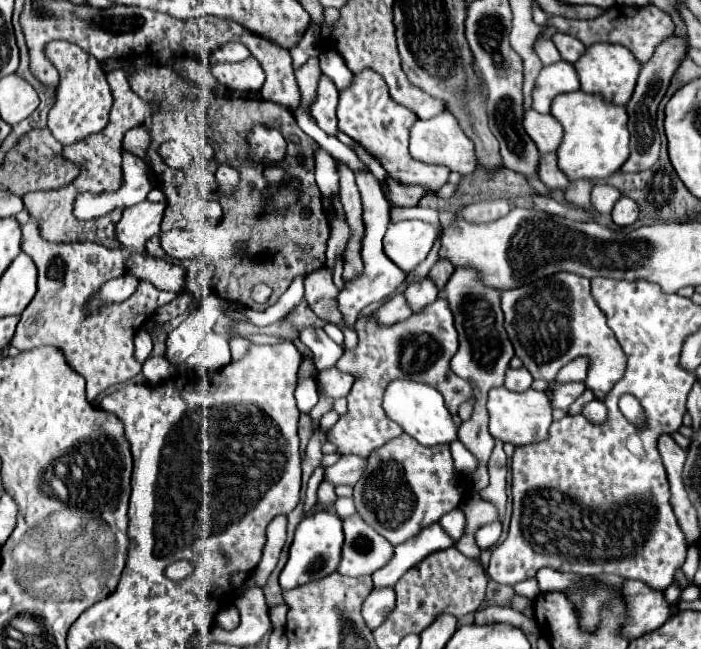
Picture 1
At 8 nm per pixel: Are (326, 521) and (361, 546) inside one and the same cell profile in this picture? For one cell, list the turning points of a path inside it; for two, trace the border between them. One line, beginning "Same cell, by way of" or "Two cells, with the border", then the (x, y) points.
Two cells, with the border (337, 571), (337, 568), (339, 567), (341, 561), (342, 547), (344, 544), (344, 532), (342, 527), (343, 521)

